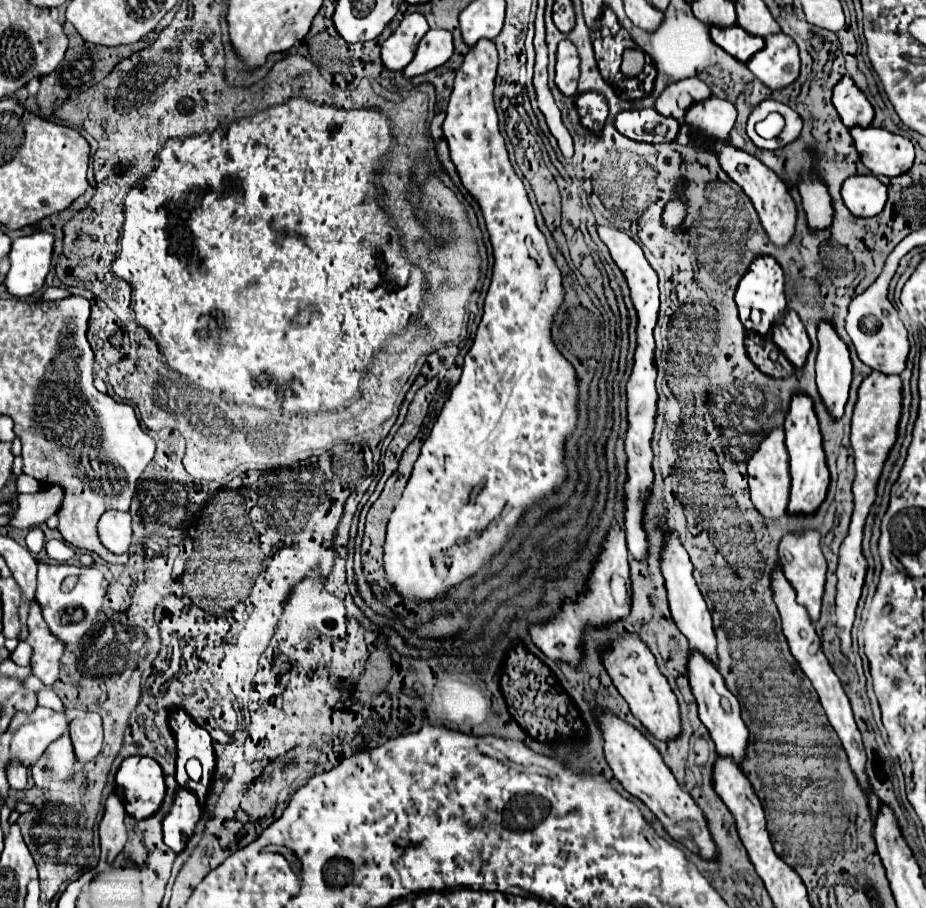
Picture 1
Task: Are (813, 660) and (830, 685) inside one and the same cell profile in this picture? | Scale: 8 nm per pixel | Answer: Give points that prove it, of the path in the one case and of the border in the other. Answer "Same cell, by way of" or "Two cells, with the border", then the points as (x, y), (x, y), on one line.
Same cell, by way of (822, 673)

